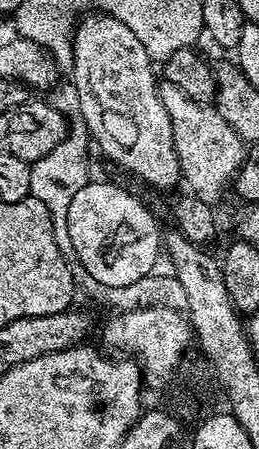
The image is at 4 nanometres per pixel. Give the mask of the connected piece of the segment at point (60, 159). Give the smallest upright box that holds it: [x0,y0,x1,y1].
[30,89,187,313]

